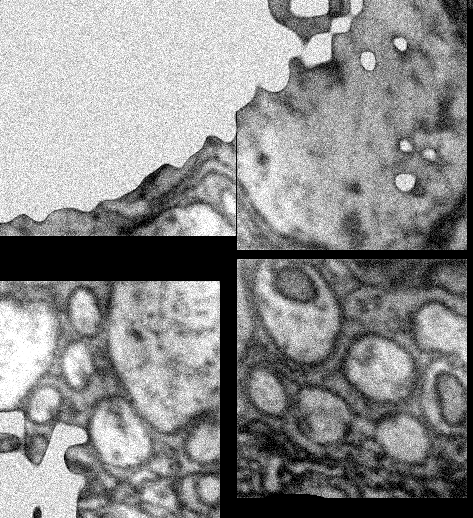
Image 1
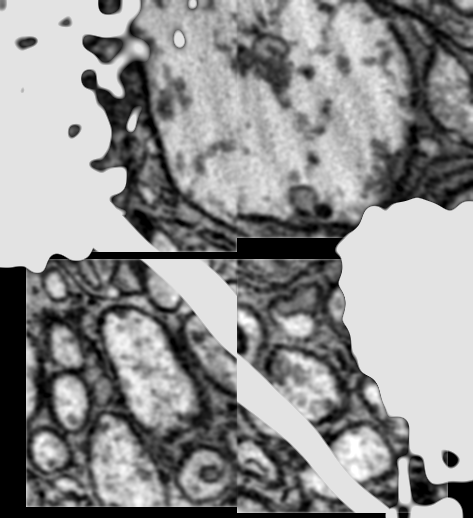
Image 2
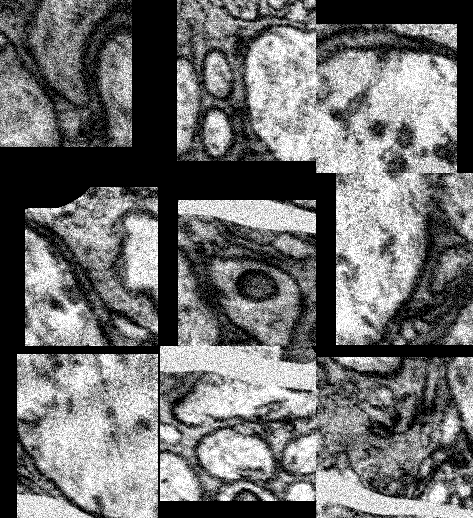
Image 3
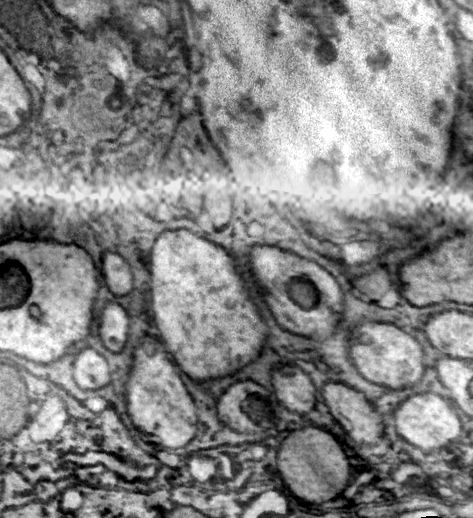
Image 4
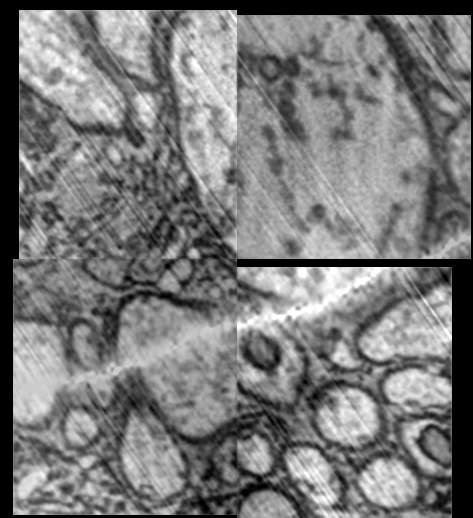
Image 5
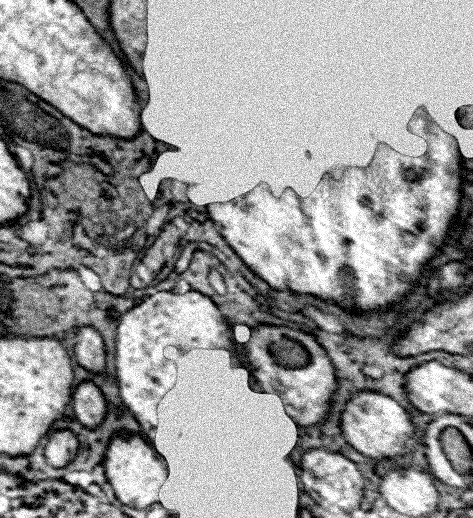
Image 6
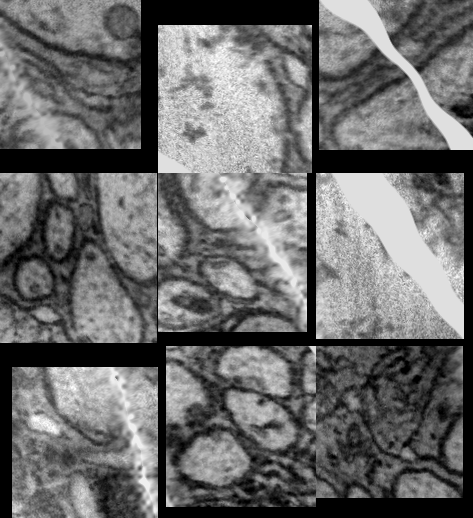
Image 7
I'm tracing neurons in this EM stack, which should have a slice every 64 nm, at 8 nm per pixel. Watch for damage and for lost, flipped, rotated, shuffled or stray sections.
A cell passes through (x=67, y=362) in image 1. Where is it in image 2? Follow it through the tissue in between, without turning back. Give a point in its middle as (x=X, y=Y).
(x=69, y=398)

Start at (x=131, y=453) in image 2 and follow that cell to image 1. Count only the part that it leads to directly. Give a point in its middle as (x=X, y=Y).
(x=122, y=441)

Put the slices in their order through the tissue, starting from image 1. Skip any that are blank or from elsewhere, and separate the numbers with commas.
1, 6, 3, 5, 4, 7, 2

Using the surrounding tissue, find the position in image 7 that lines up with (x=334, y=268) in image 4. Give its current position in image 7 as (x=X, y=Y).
(x=102, y=125)

